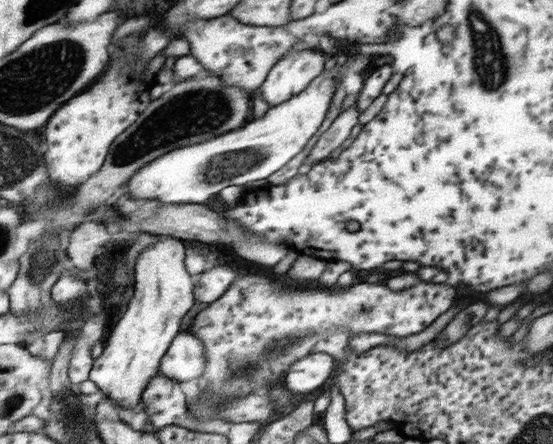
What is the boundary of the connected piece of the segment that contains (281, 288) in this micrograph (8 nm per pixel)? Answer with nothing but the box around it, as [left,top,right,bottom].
[188,275,457,423]

